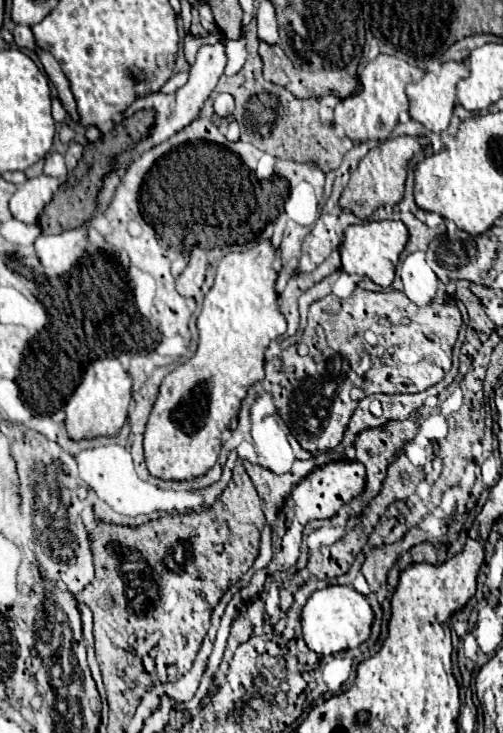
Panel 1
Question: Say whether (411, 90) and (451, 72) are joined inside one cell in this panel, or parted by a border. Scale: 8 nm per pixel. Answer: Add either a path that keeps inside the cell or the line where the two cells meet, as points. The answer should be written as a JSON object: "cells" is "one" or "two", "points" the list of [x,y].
{"cells":"one","points":[[446,78]]}

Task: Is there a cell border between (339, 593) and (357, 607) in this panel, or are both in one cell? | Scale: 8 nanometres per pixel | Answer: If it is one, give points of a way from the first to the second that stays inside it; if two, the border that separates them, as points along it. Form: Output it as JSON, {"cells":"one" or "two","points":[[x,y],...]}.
{"cells":"one","points":[[352,596]]}

